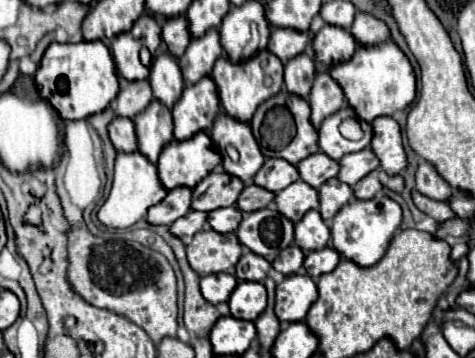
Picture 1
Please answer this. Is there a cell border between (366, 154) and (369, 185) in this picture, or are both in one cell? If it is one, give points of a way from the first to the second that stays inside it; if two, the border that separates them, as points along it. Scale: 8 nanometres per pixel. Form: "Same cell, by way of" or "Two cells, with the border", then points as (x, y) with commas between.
Two cells, with the border (353, 186), (357, 184), (357, 181), (360, 181), (363, 177), (365, 177), (367, 173), (377, 170)

